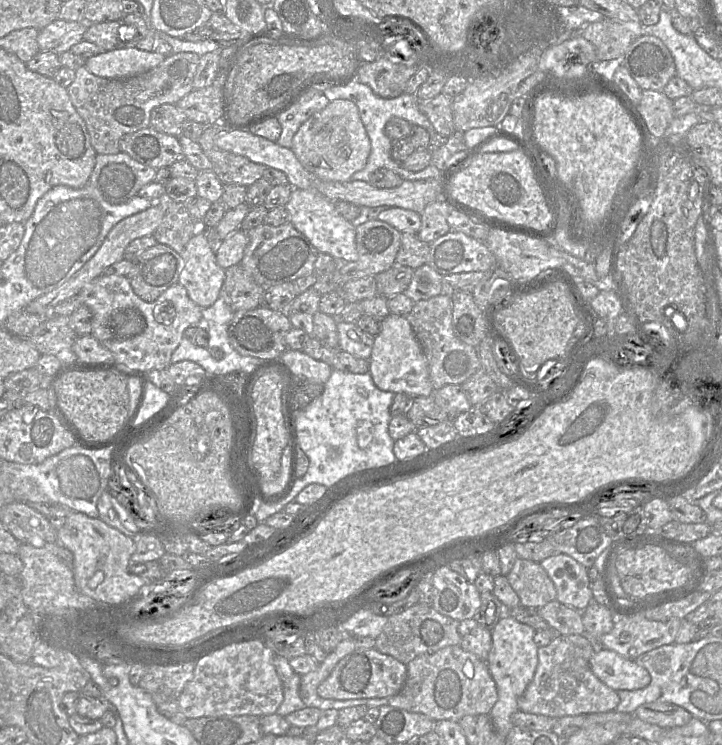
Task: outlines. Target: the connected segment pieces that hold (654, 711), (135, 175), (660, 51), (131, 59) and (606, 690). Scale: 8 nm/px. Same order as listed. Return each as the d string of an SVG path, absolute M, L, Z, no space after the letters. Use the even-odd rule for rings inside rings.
M654 701L640 705L633 714L650 724L671 728L687 724L692 715L683 707L670 702Z
M127 153L96 154L96 162L89 179L89 184L95 187L103 198L111 204L121 204L136 196L146 184L154 181L157 169L133 159Z
M642 35L633 41L624 56L624 66L642 90L663 91L676 76L670 50L654 35Z
M134 48L104 51L86 60L85 67L92 74L108 78L129 78L158 66L166 56Z
M556 635L543 647L538 647L538 665L532 681L519 697L518 710L553 718L609 712L619 704L617 691L611 689L592 672L590 659L596 644L583 635Z

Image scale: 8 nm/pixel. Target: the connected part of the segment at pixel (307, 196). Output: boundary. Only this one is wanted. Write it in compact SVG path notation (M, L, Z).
M293 188L285 207L289 213L289 222L309 239L319 253L329 254L339 262L358 259L356 227L337 212L334 201L317 190Z

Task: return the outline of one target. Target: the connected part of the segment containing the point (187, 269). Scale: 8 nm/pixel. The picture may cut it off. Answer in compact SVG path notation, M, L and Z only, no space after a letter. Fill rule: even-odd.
M203 230L191 237L184 251L181 253L183 269L179 283L185 287L189 298L202 309L210 307L220 297L220 291L225 280L225 269L217 262L214 246L204 235Z

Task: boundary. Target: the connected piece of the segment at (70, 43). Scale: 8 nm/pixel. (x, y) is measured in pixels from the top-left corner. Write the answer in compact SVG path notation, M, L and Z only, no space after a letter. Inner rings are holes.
M56 19L39 31L38 46L40 51L50 51L60 55L69 51L83 40L88 24L86 22Z

